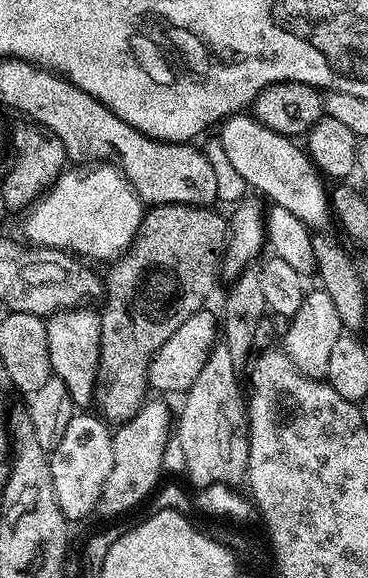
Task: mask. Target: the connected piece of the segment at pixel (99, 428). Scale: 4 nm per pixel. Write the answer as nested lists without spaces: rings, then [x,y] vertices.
[[[91,412],[72,414],[65,436],[61,436],[61,444],[57,444],[57,448],[49,454],[55,499],[69,520],[83,518],[98,507],[105,480],[109,480],[109,472],[113,472],[112,427],[102,417],[87,413]]]

